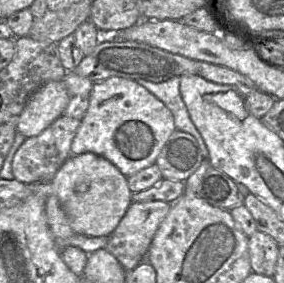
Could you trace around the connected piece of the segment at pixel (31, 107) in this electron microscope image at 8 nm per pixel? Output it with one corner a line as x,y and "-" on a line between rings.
62,80
49,81
40,86
29,97
16,124
16,131
26,138
36,136
63,114
69,101
69,95

